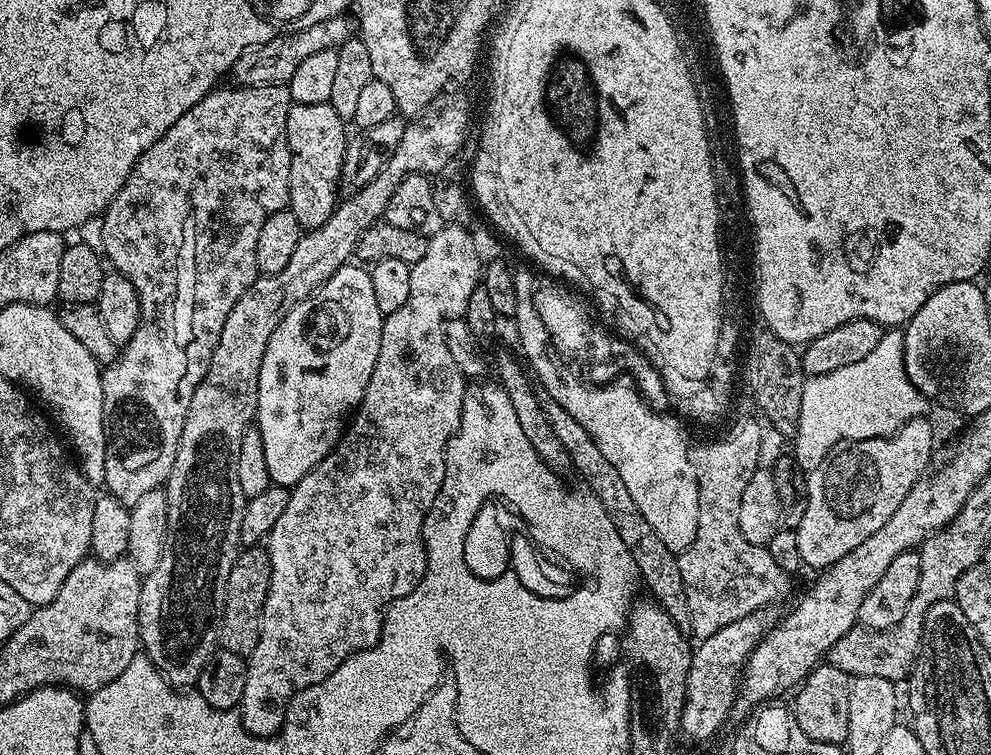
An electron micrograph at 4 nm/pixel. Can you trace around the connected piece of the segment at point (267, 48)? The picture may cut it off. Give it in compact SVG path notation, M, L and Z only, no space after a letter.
M347 15L331 16L322 22L314 22L314 26L306 26L302 30L294 30L286 34L278 34L270 38L270 42L259 44L257 48L248 48L236 60L230 76L240 86L266 86L270 84L287 84L288 80L313 54L322 50L340 48L346 41L353 39L354 24L348 21Z

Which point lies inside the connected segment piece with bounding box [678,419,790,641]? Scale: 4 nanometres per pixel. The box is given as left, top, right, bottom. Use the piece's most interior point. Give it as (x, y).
(726, 578)

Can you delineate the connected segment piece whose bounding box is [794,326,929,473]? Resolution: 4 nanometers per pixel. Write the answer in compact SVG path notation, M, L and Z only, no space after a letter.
M892 326L885 331L882 342L858 362L830 370L821 376L808 376L802 390L802 410L798 414L798 426L794 443L794 455L805 473L813 472L828 457L835 444L845 440L865 440L879 436L892 436L906 422L919 420L925 415L929 401L914 387L904 365L904 334L899 327Z

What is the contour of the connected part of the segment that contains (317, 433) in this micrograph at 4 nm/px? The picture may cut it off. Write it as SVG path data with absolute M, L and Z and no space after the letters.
M349 262L278 322L278 330L270 334L270 346L266 346L266 358L262 358L262 370L258 374L258 406L254 421L260 431L262 448L266 450L266 470L272 483L289 490L295 488L340 441L350 417L366 394L366 386L370 386L370 374L374 374L374 362L378 362L378 346L382 346L384 318L385 313L378 310L374 298L374 282L370 282L369 269Z

